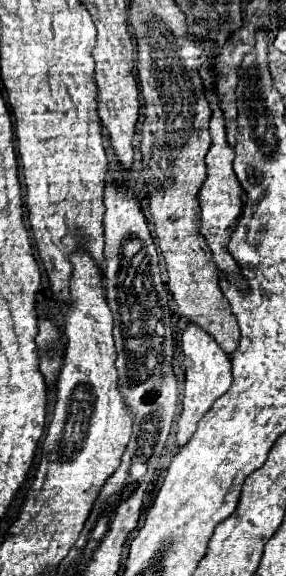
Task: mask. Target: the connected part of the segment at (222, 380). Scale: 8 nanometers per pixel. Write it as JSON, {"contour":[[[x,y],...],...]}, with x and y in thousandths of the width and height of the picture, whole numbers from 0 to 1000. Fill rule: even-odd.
{"contour":[[[657,561],[657,568],[636,578],[636,613],[643,613],[643,641],[650,641],[650,665],[643,665],[643,710],[622,731],[622,769],[643,776],[671,752],[685,748],[692,731],[706,720],[741,707],[741,700],[783,686],[811,668],[811,630],[804,620],[762,602],[762,595],[720,582],[713,571],[699,571],[678,561]]]}

